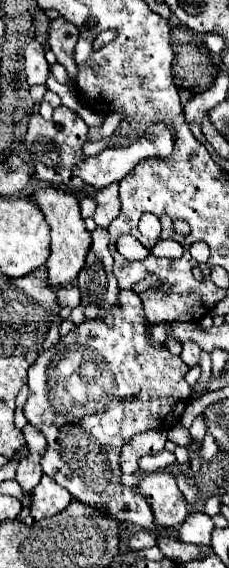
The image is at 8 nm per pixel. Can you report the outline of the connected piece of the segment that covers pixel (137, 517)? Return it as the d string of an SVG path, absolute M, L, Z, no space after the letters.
M121 291L121 307L111 309L105 319L89 319L71 329L59 339L53 349L41 353L29 367L29 399L25 403L25 417L47 437L47 453L41 459L43 473L65 487L77 501L99 507L103 515L117 521L129 521L139 527L163 535L153 525L153 513L147 501L135 489L123 489L119 483L119 451L125 441L135 433L159 429L165 425L169 431L183 415L189 401L191 387L183 379L187 365L173 357L163 345L149 345L145 341L145 313L141 299L133 291Z

